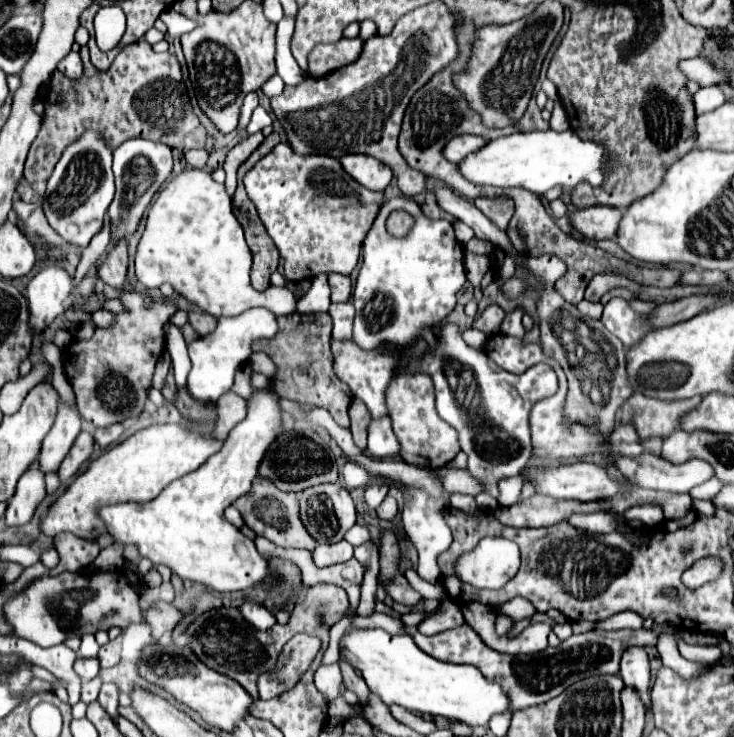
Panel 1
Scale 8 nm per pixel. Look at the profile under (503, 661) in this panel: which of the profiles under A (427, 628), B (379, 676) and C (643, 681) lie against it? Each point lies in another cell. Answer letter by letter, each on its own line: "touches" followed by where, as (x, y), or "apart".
A: touches (437, 633)
B: touches (462, 663)
C: touches (626, 650)

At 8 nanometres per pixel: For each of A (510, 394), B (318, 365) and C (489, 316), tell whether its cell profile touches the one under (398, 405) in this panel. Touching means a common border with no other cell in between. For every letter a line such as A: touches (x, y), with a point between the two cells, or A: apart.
A: touches (436, 405)
B: apart
C: apart

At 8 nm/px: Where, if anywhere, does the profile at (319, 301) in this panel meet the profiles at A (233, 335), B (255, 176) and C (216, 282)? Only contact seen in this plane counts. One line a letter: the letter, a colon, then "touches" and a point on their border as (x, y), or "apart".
A: apart
B: touches (320, 273)
C: touches (297, 303)

